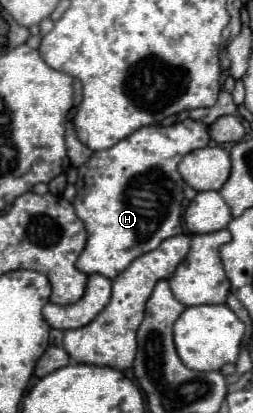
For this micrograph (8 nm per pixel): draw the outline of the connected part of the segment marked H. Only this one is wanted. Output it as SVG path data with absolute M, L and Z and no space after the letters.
M187 118L183 122L175 122L173 126L141 126L127 138L119 140L115 146L107 150L93 152L91 158L79 166L77 178L77 198L73 202L77 216L83 220L87 228L87 246L77 258L77 268L85 274L103 274L113 280L121 274L137 256L155 250L165 238L181 234L181 202L183 202L183 180L177 172L177 164L185 154L197 148L205 148L209 144L209 126Z

